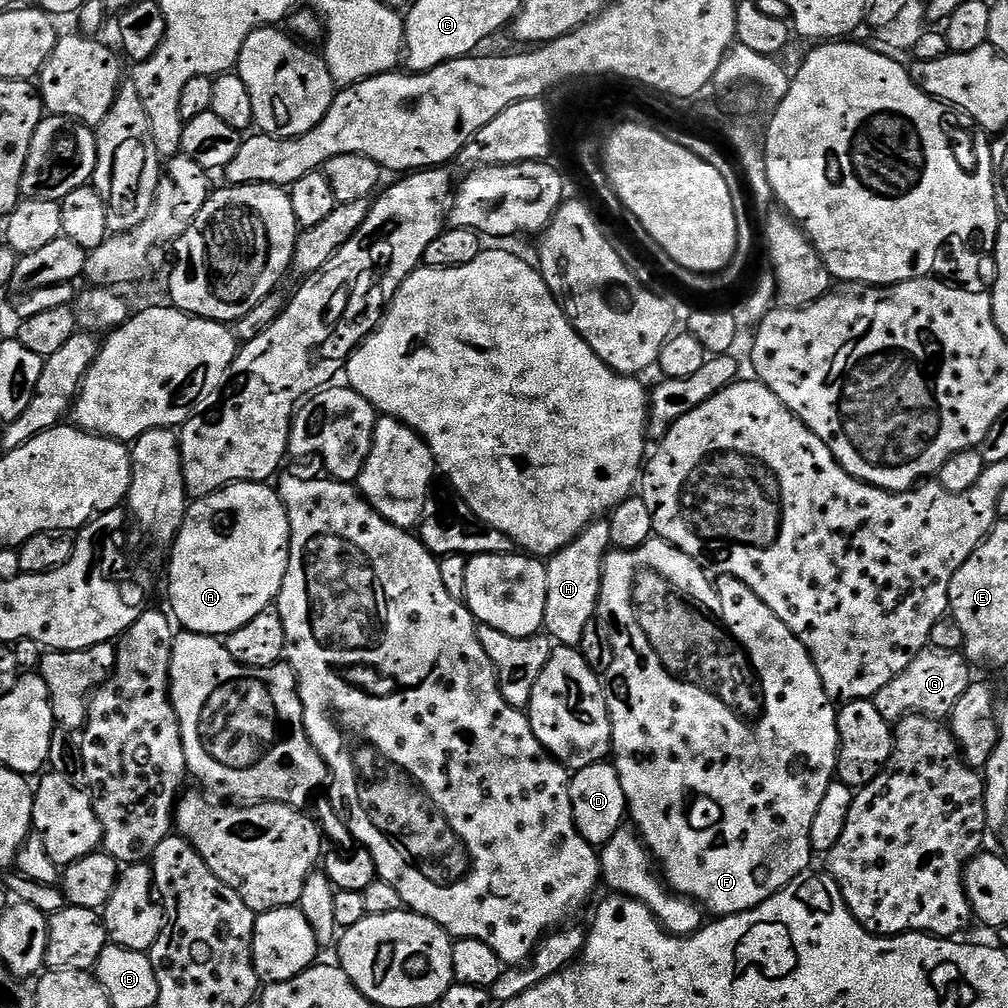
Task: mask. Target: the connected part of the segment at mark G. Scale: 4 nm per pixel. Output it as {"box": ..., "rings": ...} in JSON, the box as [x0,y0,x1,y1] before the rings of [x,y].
{"box":[872,648,974,724],"rings":[[[927,648],[915,656],[902,674],[873,696],[872,701],[878,708],[879,714],[891,724],[910,715],[946,718],[951,715],[962,694],[974,682],[971,671],[973,672],[972,666],[963,653]]]}

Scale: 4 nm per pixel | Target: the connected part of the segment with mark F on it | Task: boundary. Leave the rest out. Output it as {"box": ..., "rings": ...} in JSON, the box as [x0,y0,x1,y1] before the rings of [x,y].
{"box":[598,538,840,917],"rings":[[[659,538],[647,540],[640,548],[612,550],[605,555],[598,616],[606,625],[608,634],[612,637],[612,645],[614,646],[614,662],[610,662],[606,673],[604,697],[608,700],[608,712],[612,715],[612,752],[614,753],[614,763],[618,770],[618,778],[622,782],[622,790],[626,794],[626,802],[628,803],[627,815],[630,817],[635,831],[640,839],[643,840],[649,852],[652,853],[653,861],[658,862],[659,867],[662,869],[663,879],[668,887],[672,891],[677,892],[679,896],[687,896],[689,900],[696,901],[697,904],[707,909],[709,913],[716,912],[712,914],[715,914],[717,917],[737,916],[739,912],[748,912],[752,908],[757,908],[762,902],[766,902],[774,894],[781,892],[791,880],[805,875],[809,871],[810,865],[808,863],[814,859],[812,843],[810,842],[810,826],[814,823],[814,814],[818,814],[818,805],[821,804],[823,796],[826,795],[826,790],[832,785],[832,781],[836,776],[836,759],[840,753],[840,734],[838,732],[838,722],[836,721],[838,708],[834,701],[826,694],[826,690],[822,686],[822,678],[818,674],[818,670],[814,666],[806,646],[802,646],[802,642],[792,633],[790,626],[786,626],[786,622],[782,622],[782,618],[778,618],[778,614],[774,614],[774,610],[770,610],[770,606],[766,606],[766,602],[762,602],[762,598],[758,598],[758,594],[754,594],[754,590],[750,590],[745,584],[729,576],[721,576],[717,580],[713,579],[697,560],[682,554],[682,550],[678,550],[674,545],[667,544]]]}

